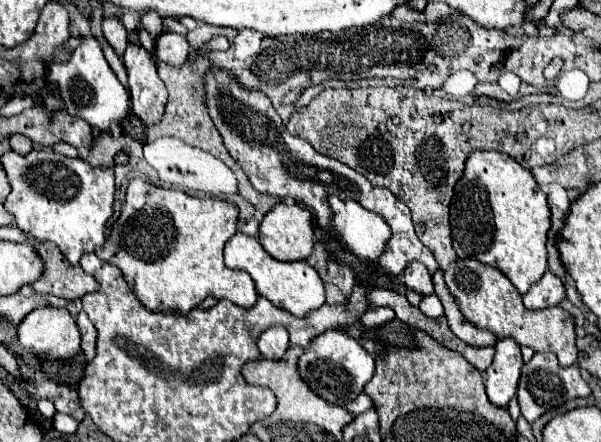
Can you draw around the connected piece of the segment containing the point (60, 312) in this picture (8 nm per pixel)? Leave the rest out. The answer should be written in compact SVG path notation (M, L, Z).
M39 307L17 329L21 347L33 355L67 359L79 353L81 333L67 309Z

